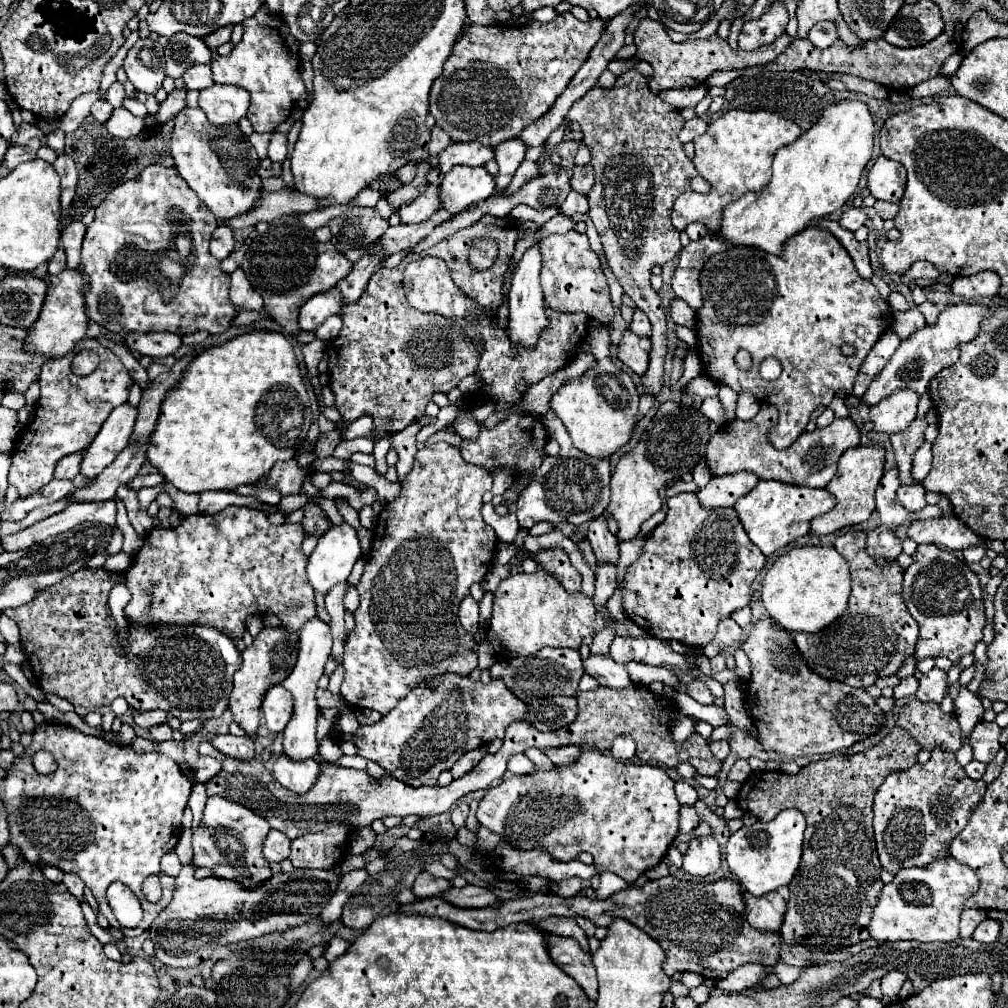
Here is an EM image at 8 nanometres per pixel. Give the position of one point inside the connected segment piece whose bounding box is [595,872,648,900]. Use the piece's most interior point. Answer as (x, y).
(609, 883)

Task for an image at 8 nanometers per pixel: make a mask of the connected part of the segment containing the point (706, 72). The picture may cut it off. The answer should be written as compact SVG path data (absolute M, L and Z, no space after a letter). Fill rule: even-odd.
M651 18L641 20L641 28L637 28L637 34L635 34L635 44L639 48L637 56L641 60L649 62L655 70L655 76L649 78L649 88L657 94L667 88L689 88L695 84L703 84L717 70L735 70L735 68L749 68L749 66L757 66L757 64L769 64L781 52L785 52L789 40L791 40L791 36L785 32L773 44L757 48L753 52L743 52L743 50L733 52L731 46L725 40L721 40L719 36L711 36L711 40L685 40L681 44L675 44L663 30L661 22L655 22Z

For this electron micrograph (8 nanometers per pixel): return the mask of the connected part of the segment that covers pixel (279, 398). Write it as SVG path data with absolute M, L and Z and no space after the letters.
M247 332L241 336L231 338L229 342L221 344L221 346L213 346L207 348L205 352L201 352L187 368L181 384L177 388L173 388L167 396L167 402L161 406L161 414L159 414L159 422L151 434L151 442L149 442L149 450L147 450L147 458L149 464L153 464L167 482L171 482L177 490L181 492L203 492L203 490L235 490L237 486L243 484L259 484L259 480L263 476L267 476L273 468L275 462L287 462L291 458L295 458L307 438L307 430L313 422L313 410L311 410L311 400L307 394L307 388L303 384L301 372L299 372L299 364L295 360L293 354L293 346L289 344L289 340L279 334L279 332Z

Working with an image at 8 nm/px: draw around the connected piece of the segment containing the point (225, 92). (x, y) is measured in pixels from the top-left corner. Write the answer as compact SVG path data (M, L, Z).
M213 84L201 90L199 108L213 124L235 124L247 114L249 92L233 84Z

